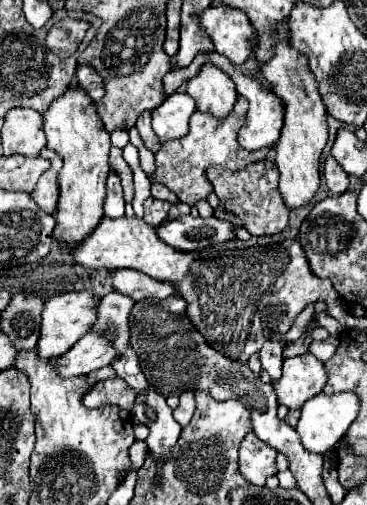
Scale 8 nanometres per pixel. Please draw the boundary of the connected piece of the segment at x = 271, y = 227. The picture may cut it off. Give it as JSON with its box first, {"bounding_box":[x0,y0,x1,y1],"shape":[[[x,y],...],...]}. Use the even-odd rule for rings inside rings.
{"bounding_box":[208,160,290,236],"shape":[[[266,160],[252,162],[248,168],[244,168],[240,172],[210,168],[208,178],[214,186],[216,196],[220,198],[220,206],[216,210],[218,218],[224,218],[238,226],[244,226],[254,236],[278,234],[288,224],[290,210],[278,192],[278,172],[276,172],[274,164],[270,164]]]}

